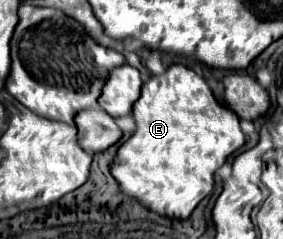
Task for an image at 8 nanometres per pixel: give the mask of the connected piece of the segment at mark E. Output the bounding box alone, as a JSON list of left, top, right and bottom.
[110,64,244,218]

